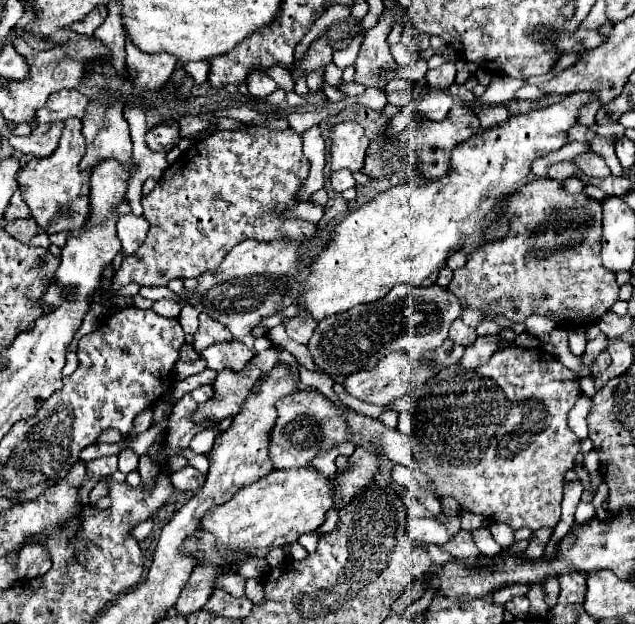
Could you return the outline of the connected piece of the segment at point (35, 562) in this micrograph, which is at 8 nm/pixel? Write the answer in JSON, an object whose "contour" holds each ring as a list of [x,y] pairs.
{"contour":[[[36,543],[24,545],[18,551],[18,559],[16,559],[16,577],[18,579],[36,579],[44,573],[48,573],[52,561],[50,555],[46,551],[46,547],[40,547]]]}

